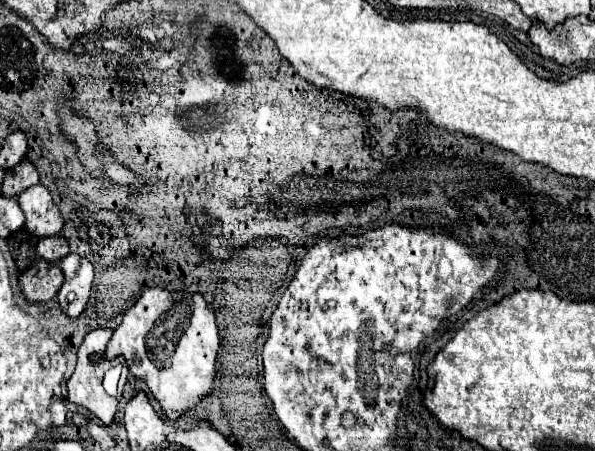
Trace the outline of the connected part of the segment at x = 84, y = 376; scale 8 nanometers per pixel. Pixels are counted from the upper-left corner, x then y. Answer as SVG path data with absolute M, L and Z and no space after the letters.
M93 354L89 356L89 364L77 364L73 376L67 382L69 402L93 412L105 426L113 422L117 412L117 398L109 396L101 384L109 368L111 364L107 364L101 354Z

